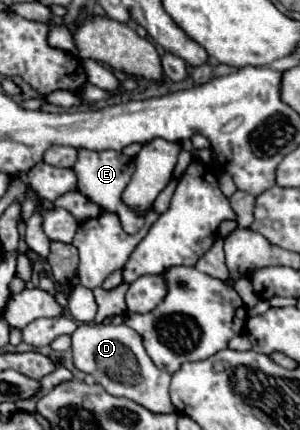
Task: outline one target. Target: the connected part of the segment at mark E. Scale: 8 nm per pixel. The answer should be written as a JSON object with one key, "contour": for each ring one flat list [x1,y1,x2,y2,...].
{"contour":[[79,150,79,158,73,166,73,172,77,174,77,190,81,194,85,194,91,202,95,202,97,206,103,208,103,212,111,212,117,214,123,230,127,234,135,234,141,226,143,226,143,218,137,216,135,212,131,212,123,202,121,202,121,192,127,186,127,182,131,180,131,174,135,172,135,164,131,158,127,158,121,152,115,150,103,150,103,152,91,152,91,150]]}

